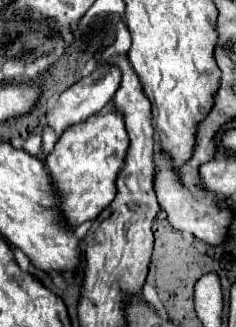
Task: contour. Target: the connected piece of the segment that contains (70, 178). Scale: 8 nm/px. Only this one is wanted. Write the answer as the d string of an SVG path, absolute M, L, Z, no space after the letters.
M114 107L104 113L96 113L86 121L68 127L52 153L46 157L46 167L54 177L54 185L60 191L60 207L64 209L66 223L76 229L88 219L98 217L116 195L116 179L124 167L128 151L128 133L122 113Z

